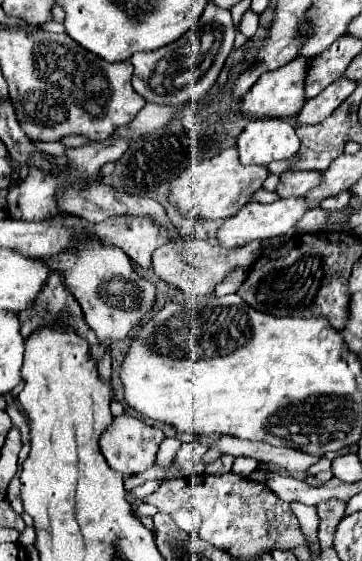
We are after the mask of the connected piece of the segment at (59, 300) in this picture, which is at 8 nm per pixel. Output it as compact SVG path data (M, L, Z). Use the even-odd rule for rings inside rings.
M52 272L50 276L48 276L48 280L44 282L44 286L42 286L42 292L36 296L36 300L34 300L34 304L28 308L28 310L22 310L22 312L18 312L16 314L18 316L18 320L20 320L20 334L22 334L22 338L28 338L36 328L40 328L42 326L42 322L44 324L58 324L58 326L72 326L78 334L82 334L88 342L90 342L90 354L94 354L94 360L100 360L102 356L102 348L98 348L98 338L96 338L96 334L94 334L94 330L84 322L84 314L82 314L82 308L80 308L80 304L74 300L74 296L70 296L70 290L66 290L64 288L64 284L62 284L62 276L58 276L56 272Z

